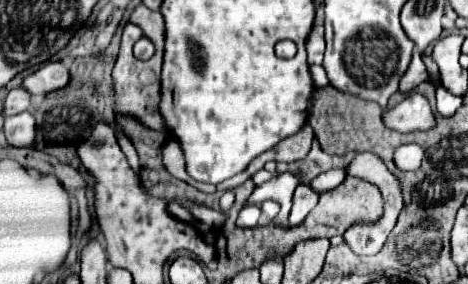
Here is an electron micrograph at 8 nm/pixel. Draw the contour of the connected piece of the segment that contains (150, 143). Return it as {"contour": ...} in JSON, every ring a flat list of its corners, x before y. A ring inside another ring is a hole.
{"contour":[[119,115,119,117,117,117,117,123,119,123,119,127,123,129,123,133,133,141,133,145,137,147,137,153,139,153,139,159,141,159,141,183,143,183,143,187,145,187,151,195,161,197,161,199,187,197,187,199,193,199,193,201,203,201,205,205,211,205,213,209,219,207,219,199,224,194,224,191,217,190,213,195,207,195,207,193,203,193,203,191,199,191,199,189,195,189,195,187,191,187,191,185,187,185,187,183,175,179,167,169,163,169,163,163,161,163,161,147,159,147,159,143,157,143,157,133,155,133,153,129,145,127,141,121,137,121,137,119,129,117,129,115,123,115,123,117]]}

